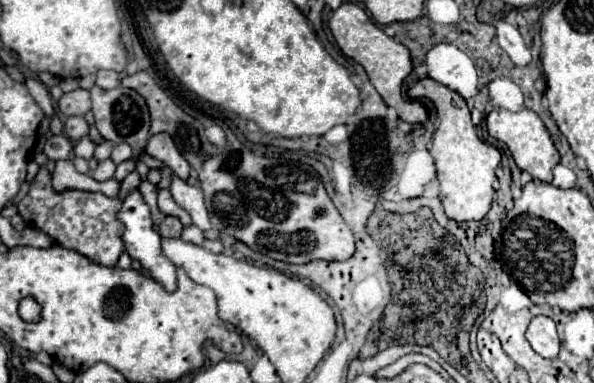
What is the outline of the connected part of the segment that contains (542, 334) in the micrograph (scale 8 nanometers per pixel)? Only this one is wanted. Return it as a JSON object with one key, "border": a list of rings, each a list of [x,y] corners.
{"border":[[[536,316],[526,330],[526,338],[534,352],[544,358],[556,358],[560,350],[560,338],[556,334],[556,324],[548,316]]]}

